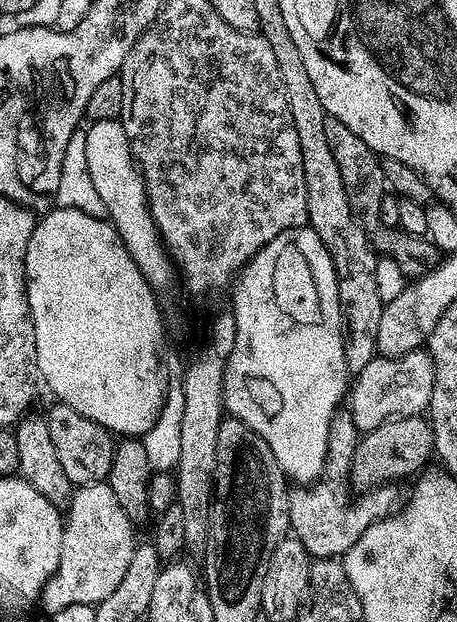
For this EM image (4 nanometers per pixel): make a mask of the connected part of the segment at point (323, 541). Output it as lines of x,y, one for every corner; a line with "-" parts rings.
338,408
329,428
325,470
308,487
294,488
289,494
289,527
310,558
340,558
357,542
359,535
367,531
367,527
396,513
403,504
403,493
401,497
398,486
393,483
362,492
354,501
349,498
349,460
355,455
358,440
359,434
348,408

